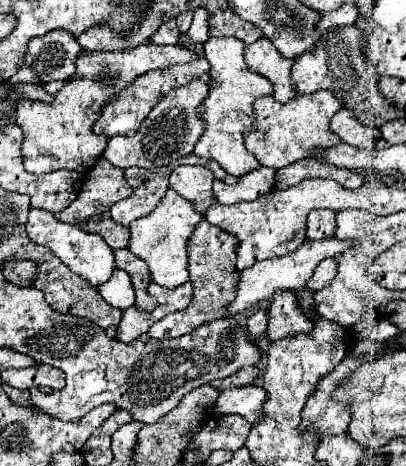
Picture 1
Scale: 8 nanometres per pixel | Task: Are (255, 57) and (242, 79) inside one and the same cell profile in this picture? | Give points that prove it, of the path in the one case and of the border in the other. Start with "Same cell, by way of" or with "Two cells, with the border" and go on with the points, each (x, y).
Two cells, with the border (245, 45), (243, 57), (245, 58), (248, 70), (254, 74), (264, 76), (264, 78), (269, 80), (269, 83), (272, 83), (272, 95)

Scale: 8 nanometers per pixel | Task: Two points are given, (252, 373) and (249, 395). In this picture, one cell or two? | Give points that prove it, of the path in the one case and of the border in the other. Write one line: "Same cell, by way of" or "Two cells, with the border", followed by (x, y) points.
Two cells, with the border (219, 393), (222, 390), (226, 391), (229, 389), (240, 389), (244, 386), (253, 385)

